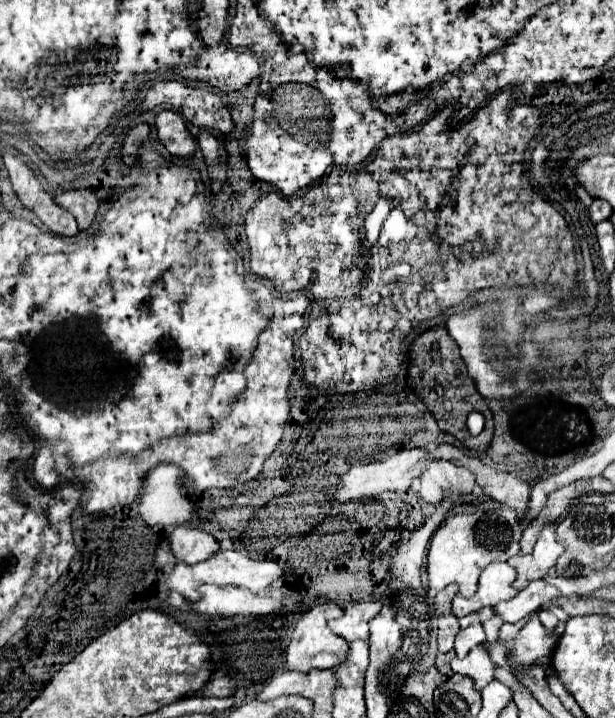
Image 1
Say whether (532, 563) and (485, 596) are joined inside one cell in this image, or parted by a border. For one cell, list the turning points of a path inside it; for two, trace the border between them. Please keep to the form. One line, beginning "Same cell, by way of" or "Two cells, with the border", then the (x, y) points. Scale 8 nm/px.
Two cells, with the border (508, 561), (508, 563), (516, 570), (517, 579), (515, 580), (515, 582), (513, 582), (513, 586), (518, 591)

